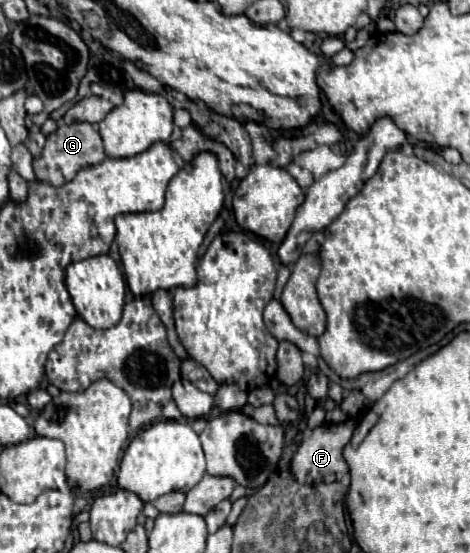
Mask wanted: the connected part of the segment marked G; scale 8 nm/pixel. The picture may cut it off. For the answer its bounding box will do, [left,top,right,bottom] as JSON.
[32,123,106,187]

